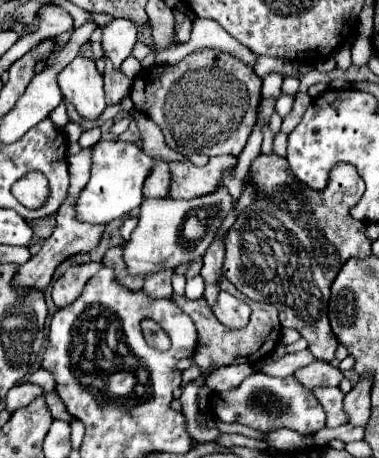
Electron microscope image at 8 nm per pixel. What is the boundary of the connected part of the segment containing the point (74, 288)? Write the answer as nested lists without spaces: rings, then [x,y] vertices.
[[[83,263],[83,265],[71,265],[55,283],[53,283],[53,303],[57,307],[67,307],[71,305],[83,291],[85,283],[99,271],[103,269],[101,263]]]

